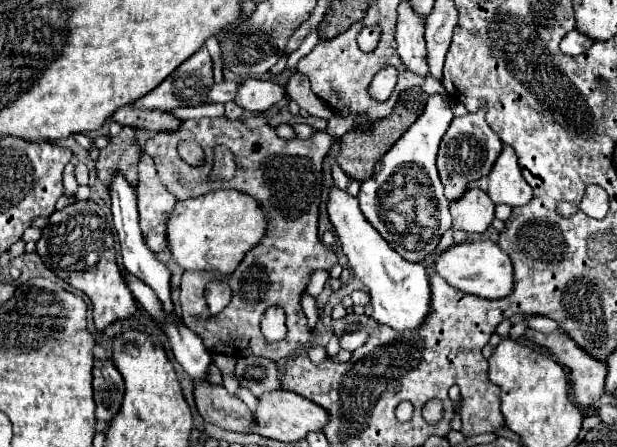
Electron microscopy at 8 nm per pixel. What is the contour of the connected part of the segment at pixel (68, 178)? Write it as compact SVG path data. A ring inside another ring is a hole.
M65 167L65 171L63 171L63 183L65 183L65 195L67 197L73 197L75 195L75 191L77 191L77 181L75 181L75 175L73 175L73 167Z

